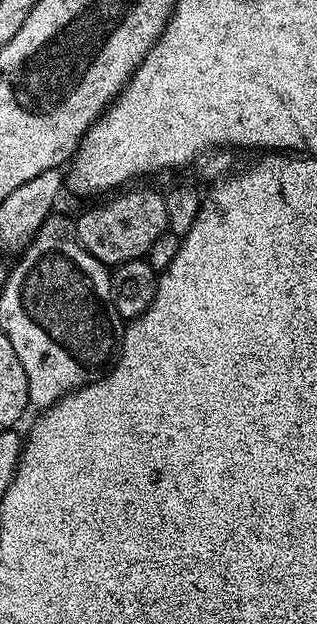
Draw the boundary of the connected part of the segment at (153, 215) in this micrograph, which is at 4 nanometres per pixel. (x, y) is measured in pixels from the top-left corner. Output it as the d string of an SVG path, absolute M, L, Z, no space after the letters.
M154 190L120 193L124 192L115 193L111 202L94 206L76 218L78 238L82 241L83 248L107 268L119 266L128 260L146 258L152 244L156 244L156 240L160 240L160 236L168 230L168 213L161 193L157 194Z

